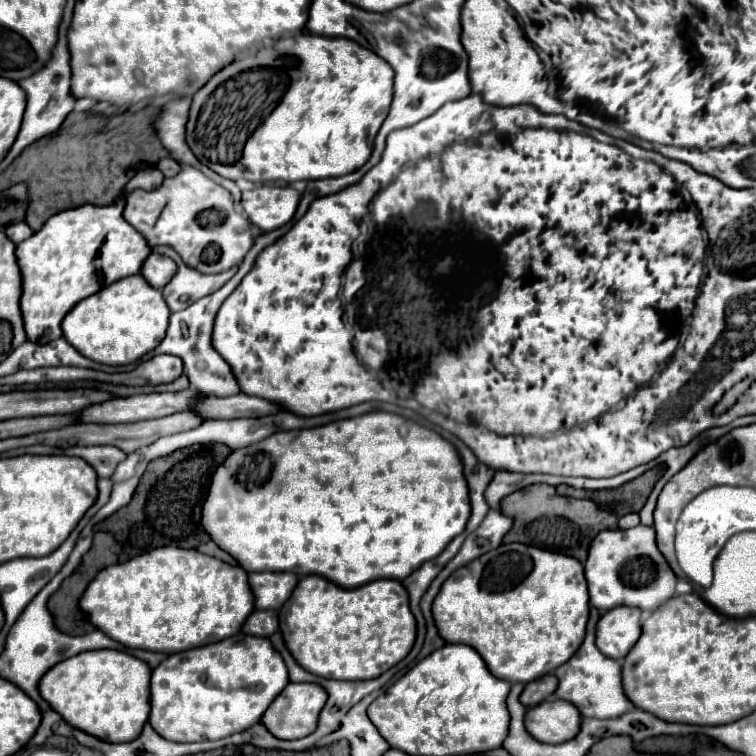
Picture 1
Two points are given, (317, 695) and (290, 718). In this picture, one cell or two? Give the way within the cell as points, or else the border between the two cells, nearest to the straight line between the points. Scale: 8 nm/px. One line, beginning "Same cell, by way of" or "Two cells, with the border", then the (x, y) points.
Same cell, by way of (308, 689)

